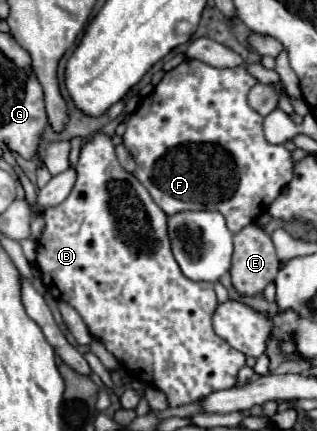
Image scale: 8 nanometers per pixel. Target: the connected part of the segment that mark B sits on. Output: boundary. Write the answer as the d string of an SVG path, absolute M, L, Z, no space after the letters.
M96 131L92 135L90 141L86 141L80 149L80 159L78 159L78 165L76 165L76 183L70 191L70 195L66 197L64 203L60 203L58 207L52 207L44 213L44 221L46 221L46 227L42 231L42 237L38 241L38 249L36 249L36 267L40 269L40 275L42 275L42 281L48 289L48 293L56 299L56 301L66 301L70 303L78 313L80 317L84 319L84 323L88 325L90 333L100 339L106 349L122 363L126 365L132 375L138 379L138 381L144 381L146 385L152 385L156 389L160 389L166 397L168 397L168 403L170 407L180 407L180 405L188 405L188 403L198 403L202 401L204 397L208 397L210 393L214 391L224 391L224 389L230 389L236 385L236 375L238 371L244 367L244 353L232 349L224 339L220 339L214 329L212 329L212 315L214 315L214 309L216 309L216 293L214 293L214 283L196 283L196 281L188 281L182 273L180 273L180 267L176 265L174 257L172 257L172 251L170 251L170 245L168 245L168 233L166 233L166 213L152 201L150 193L144 189L144 185L134 177L130 175L128 171L124 171L124 167L118 163L118 157L116 157L116 151L114 151L114 143L112 143L112 137L106 135L104 131Z

